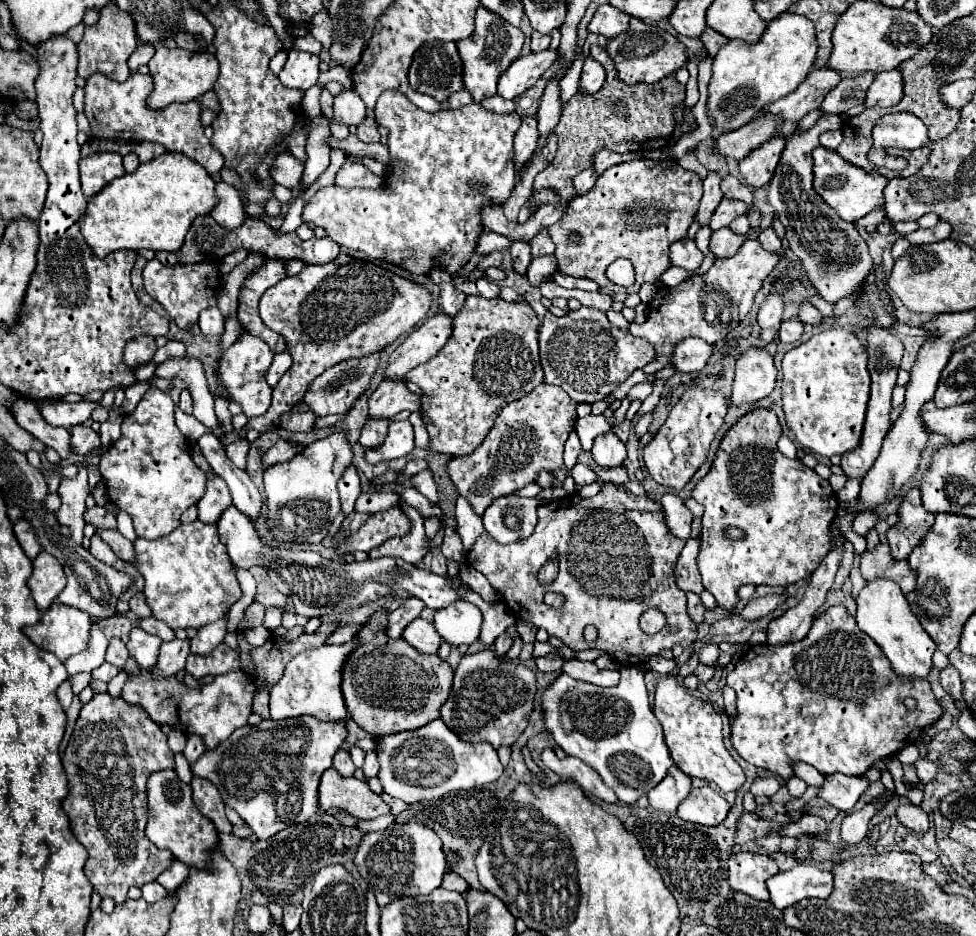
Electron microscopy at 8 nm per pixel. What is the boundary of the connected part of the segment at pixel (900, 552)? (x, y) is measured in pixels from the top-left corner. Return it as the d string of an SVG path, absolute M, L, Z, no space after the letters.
M911 489L899 507L899 523L887 531L891 557L901 561L907 559L909 553L921 543L927 529L931 529L935 515L923 509L919 489Z

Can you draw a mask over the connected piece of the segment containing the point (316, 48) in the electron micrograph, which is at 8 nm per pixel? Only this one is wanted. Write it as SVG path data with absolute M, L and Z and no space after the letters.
M307 33L307 35L303 35L303 37L295 37L291 49L307 51L307 53L315 53L315 55L319 55L319 53L323 51L323 45L321 45L311 33Z

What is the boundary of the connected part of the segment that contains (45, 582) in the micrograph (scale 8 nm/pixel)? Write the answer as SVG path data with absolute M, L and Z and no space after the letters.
M41 551L33 561L33 575L29 577L29 589L41 613L45 613L49 605L59 597L65 583L67 577L59 559L47 551Z

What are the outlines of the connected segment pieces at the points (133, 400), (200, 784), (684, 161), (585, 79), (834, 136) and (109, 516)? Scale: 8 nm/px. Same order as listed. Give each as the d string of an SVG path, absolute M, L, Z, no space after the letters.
M136 382L129 387L125 387L125 401L123 401L123 405L121 405L121 409L125 411L125 413L131 413L135 407L137 407L137 403L141 401L141 397L143 397L143 393L149 389L151 385L149 383Z
M193 777L191 787L193 787L193 801L195 801L197 809L207 819L213 821L213 825L217 827L219 833L233 835L233 825L225 817L225 805L223 805L223 799L221 799L217 787L207 783L207 779L199 779L199 777Z
M695 148L685 154L680 161L678 160L678 164L684 169L696 172L702 180L704 180L708 174L706 168L696 159Z
M587 55L585 59L585 65L583 65L583 73L581 73L581 83L579 87L587 93L593 93L593 91L599 91L599 87L605 83L605 69L601 63L597 63L591 55Z
M827 131L827 133L823 133L821 135L821 145L823 147L827 147L827 149L837 149L839 147L839 143L841 143L841 139L843 139L843 135L841 135L841 131Z
M95 505L93 509L87 509L83 517L85 517L87 523L91 523L91 525L95 525L95 527L117 529L117 519L115 519L115 515L113 515L109 509L105 509L105 507Z

